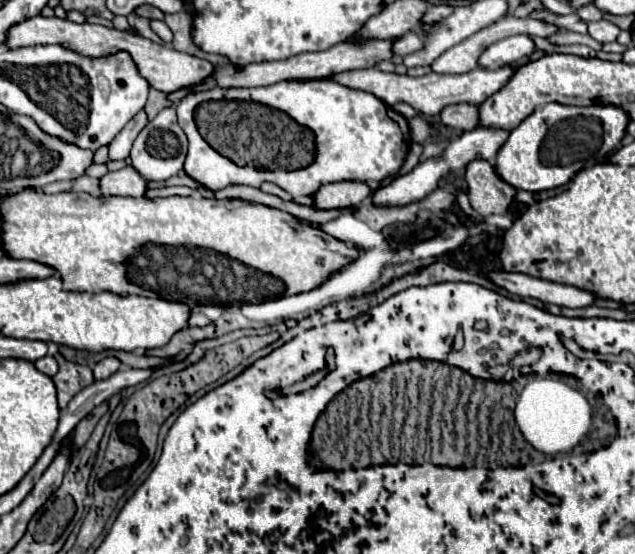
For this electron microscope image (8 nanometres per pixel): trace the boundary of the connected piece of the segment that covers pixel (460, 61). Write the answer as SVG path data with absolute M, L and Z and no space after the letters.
M504 16L500 22L488 26L488 28L484 28L484 30L472 34L472 36L466 38L464 42L460 42L460 44L456 44L456 46L448 48L444 54L440 54L440 56L432 62L430 68L432 68L436 74L466 74L466 72L470 72L470 70L474 70L474 68L478 66L480 54L482 54L490 44L494 44L494 42L498 42L498 40L502 40L502 38L508 38L508 36L514 36L514 34L530 34L530 36L550 38L552 34L558 34L558 32L560 32L558 26L548 24L548 22L544 22L544 20L536 20L536 18L530 18L530 16L526 16L526 18Z

